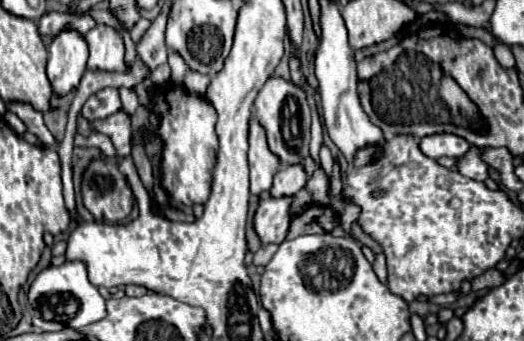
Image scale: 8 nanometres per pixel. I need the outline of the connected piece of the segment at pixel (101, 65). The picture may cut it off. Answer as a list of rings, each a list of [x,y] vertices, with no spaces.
[[[95,26],[83,36],[89,46],[89,68],[91,70],[107,70],[107,72],[123,72],[125,62],[125,46],[121,36],[109,26]]]

